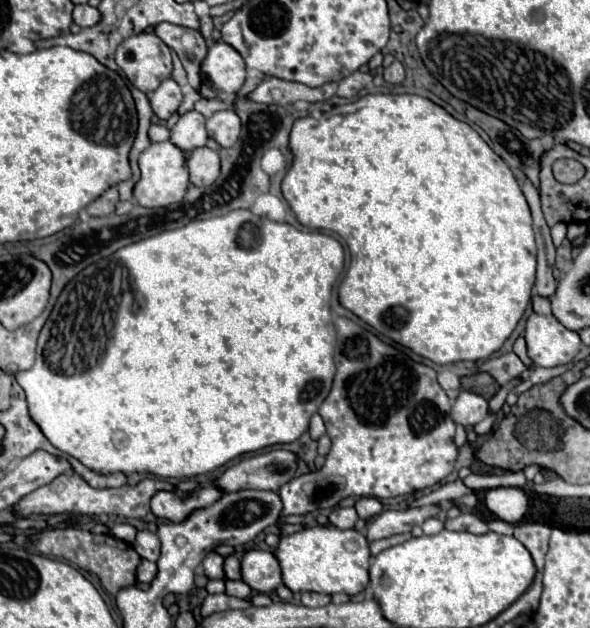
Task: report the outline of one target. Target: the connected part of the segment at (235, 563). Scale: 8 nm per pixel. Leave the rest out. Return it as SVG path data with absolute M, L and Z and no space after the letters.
M234 555L224 559L224 573L226 579L240 579L240 561Z

